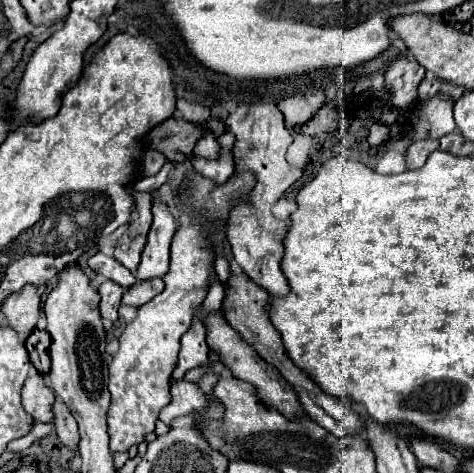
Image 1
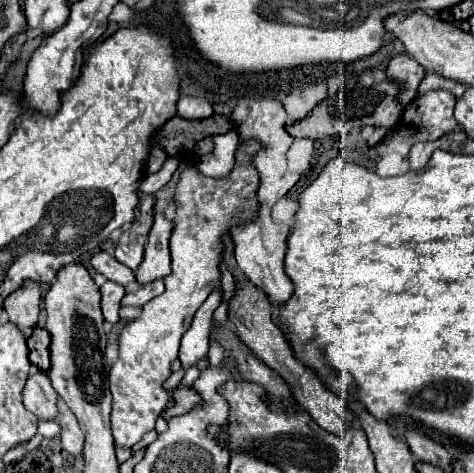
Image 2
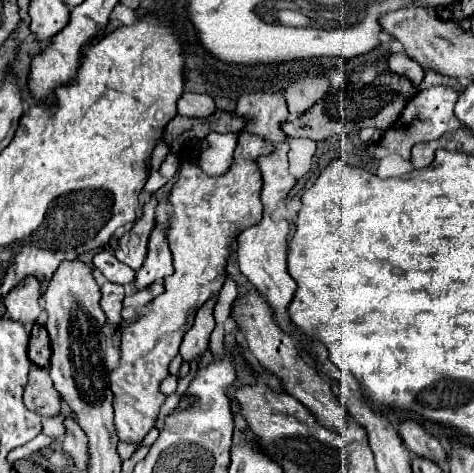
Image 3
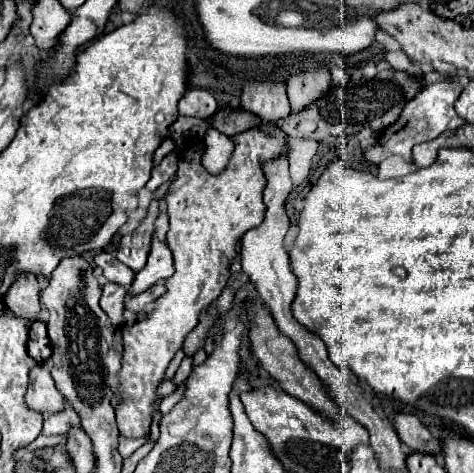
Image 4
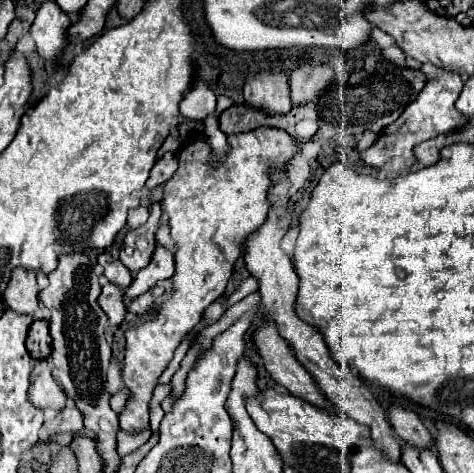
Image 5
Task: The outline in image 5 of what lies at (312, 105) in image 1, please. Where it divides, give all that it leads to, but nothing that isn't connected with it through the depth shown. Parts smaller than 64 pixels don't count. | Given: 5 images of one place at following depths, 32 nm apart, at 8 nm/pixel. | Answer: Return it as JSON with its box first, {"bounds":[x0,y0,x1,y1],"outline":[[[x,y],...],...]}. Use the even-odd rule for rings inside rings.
{"bounds":[290,64,332,104],"outline":[[[304,64],[290,74],[290,100],[292,104],[306,104],[316,98],[332,80],[332,68],[328,64]]]}

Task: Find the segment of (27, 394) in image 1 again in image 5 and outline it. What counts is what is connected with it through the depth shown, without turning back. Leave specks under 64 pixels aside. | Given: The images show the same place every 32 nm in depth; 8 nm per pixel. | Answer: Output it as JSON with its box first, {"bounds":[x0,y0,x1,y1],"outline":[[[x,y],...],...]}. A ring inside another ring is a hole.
{"bounds":[28,360,66,412],"outline":[[[38,360],[30,374],[30,390],[28,400],[42,410],[56,410],[60,412],[64,408],[66,396],[62,388],[56,384],[56,380],[50,374],[50,360]]]}

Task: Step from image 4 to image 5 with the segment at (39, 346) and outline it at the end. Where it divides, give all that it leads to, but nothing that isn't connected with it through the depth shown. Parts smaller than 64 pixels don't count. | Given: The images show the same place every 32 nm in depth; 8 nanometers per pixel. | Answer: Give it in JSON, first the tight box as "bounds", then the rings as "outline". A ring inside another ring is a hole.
{"bounds":[26,320,52,360],"outline":[[[34,320],[28,332],[26,348],[36,360],[44,360],[52,352],[52,338],[48,334],[48,322],[46,320]]]}

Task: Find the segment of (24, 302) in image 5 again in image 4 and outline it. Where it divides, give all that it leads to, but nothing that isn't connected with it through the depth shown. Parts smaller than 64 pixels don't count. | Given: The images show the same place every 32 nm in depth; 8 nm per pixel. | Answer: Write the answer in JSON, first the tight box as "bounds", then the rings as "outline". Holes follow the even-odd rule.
{"bounds":[4,276,40,326],"outline":[[[20,276],[20,280],[8,290],[8,296],[4,296],[4,304],[16,318],[28,320],[30,326],[40,312],[40,286],[36,276]]]}

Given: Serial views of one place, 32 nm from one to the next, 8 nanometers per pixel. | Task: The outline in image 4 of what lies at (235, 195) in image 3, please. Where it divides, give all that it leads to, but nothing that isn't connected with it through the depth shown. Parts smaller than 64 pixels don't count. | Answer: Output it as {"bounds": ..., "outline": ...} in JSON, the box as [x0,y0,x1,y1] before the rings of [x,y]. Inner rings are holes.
{"bounds":[116,130,286,438],"outline":[[[246,130],[242,134],[234,136],[236,148],[232,152],[230,164],[226,166],[224,172],[212,176],[208,174],[202,164],[200,158],[204,154],[202,144],[188,148],[182,154],[178,172],[174,182],[168,188],[166,194],[166,204],[168,204],[168,216],[170,216],[170,230],[168,230],[168,246],[174,254],[174,276],[166,280],[166,294],[162,294],[154,304],[152,310],[146,314],[144,320],[126,326],[124,328],[124,352],[122,352],[122,368],[118,370],[116,378],[118,378],[118,386],[116,386],[116,394],[120,396],[120,402],[116,406],[116,424],[118,430],[124,438],[142,438],[150,432],[152,426],[152,416],[158,412],[162,398],[156,394],[158,384],[164,380],[166,368],[170,364],[170,360],[174,358],[174,354],[180,350],[184,336],[196,326],[198,322],[198,314],[202,308],[206,308],[210,302],[214,302],[222,288],[226,286],[230,272],[230,260],[236,256],[238,252],[238,242],[240,236],[258,226],[264,220],[264,202],[262,202],[262,190],[264,190],[264,174],[262,174],[262,162],[270,160],[274,156],[278,156],[282,150],[286,150],[286,134],[276,134],[276,136],[268,136],[268,134],[260,134],[258,130]]]}

